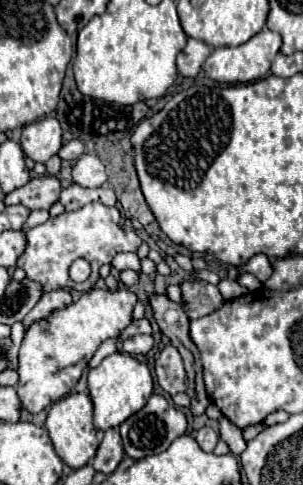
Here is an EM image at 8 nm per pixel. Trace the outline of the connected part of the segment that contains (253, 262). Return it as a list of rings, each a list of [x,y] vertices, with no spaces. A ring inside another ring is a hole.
[[[257,254],[257,256],[253,256],[247,264],[239,266],[239,270],[257,276],[261,282],[265,282],[265,280],[269,278],[269,272],[273,272],[273,270],[271,270],[271,262],[267,260],[265,254]]]

